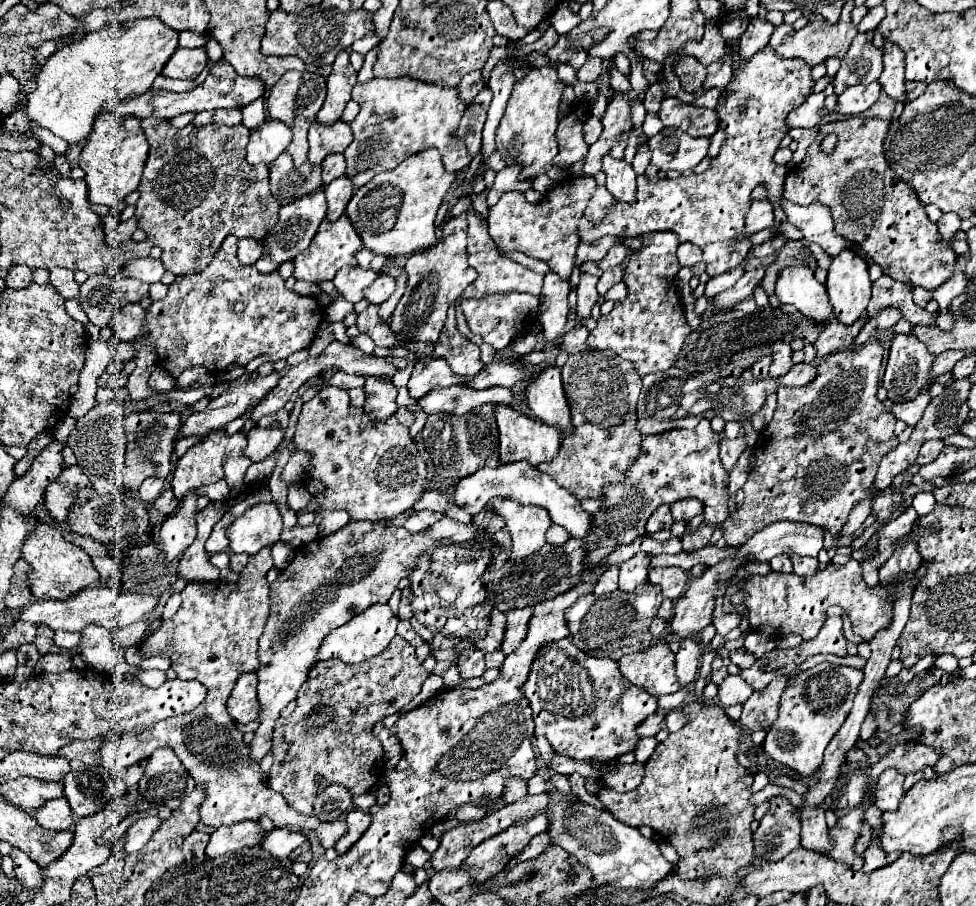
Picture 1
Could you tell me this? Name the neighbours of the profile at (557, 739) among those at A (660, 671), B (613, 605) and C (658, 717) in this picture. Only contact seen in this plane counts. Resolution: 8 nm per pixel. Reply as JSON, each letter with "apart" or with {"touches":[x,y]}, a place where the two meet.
{"A":{"touches":[634,684]},"B":{"touches":[590,654]},"C":{"touches":[643,722]}}

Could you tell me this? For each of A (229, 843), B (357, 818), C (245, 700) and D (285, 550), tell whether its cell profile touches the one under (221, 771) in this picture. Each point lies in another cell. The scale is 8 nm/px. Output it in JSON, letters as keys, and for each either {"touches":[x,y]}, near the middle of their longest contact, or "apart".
{"A":{"touches":[238,822]},"B":{"touches":[346,831]},"C":{"touches":[234,687]},"D":{"touches":[272,556]}}

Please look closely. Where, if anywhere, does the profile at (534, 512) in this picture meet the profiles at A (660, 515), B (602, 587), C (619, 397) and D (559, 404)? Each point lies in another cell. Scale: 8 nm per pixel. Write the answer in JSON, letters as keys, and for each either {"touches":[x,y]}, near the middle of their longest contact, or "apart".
{"A":"apart","B":"apart","C":"apart","D":"apart"}

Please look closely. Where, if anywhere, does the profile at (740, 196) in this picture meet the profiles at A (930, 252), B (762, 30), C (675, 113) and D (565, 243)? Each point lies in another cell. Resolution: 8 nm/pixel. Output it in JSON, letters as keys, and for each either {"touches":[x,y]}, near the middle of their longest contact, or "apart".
{"A":{"touches":[811,205]},"B":{"touches":[752,55]},"C":{"touches":[718,116]},"D":{"touches":[576,228]}}

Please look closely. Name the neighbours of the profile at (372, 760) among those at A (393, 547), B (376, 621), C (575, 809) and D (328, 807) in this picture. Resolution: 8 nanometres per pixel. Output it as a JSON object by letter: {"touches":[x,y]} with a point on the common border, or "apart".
{"A":{"touches":[309,672]},"B":{"touches":[357,662]},"C":"apart","D":{"touches":[317,789]}}

